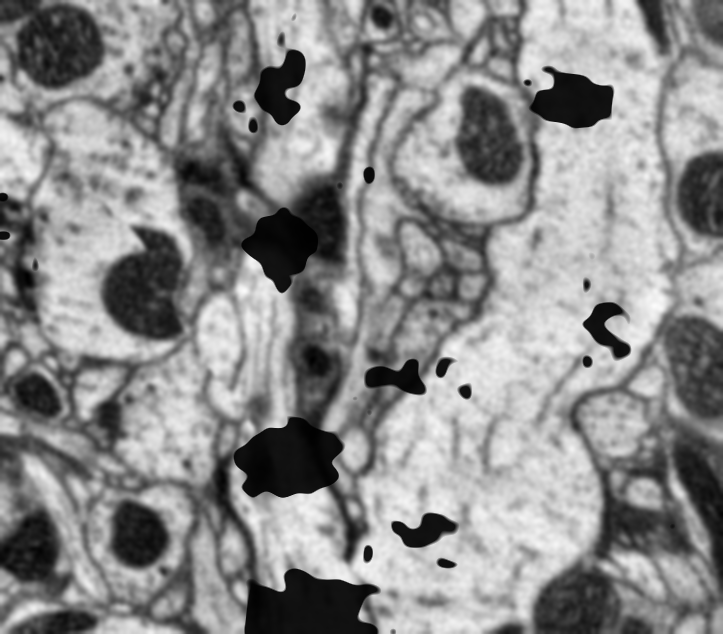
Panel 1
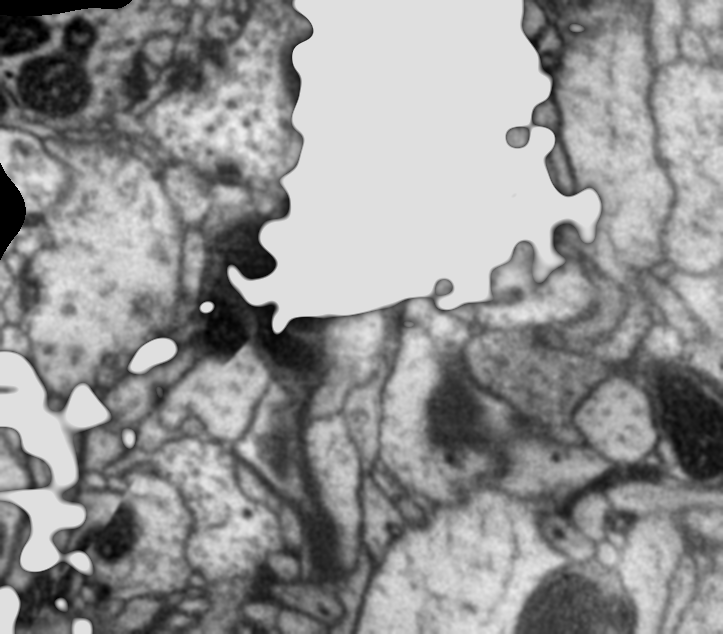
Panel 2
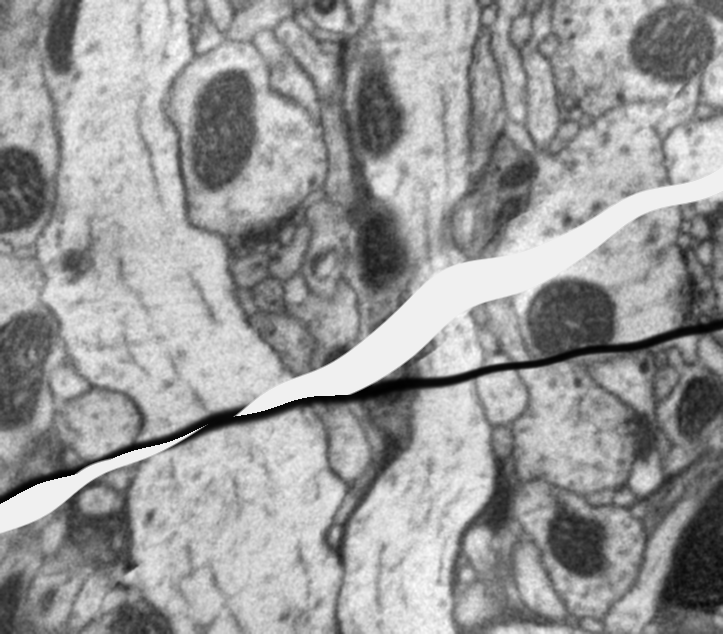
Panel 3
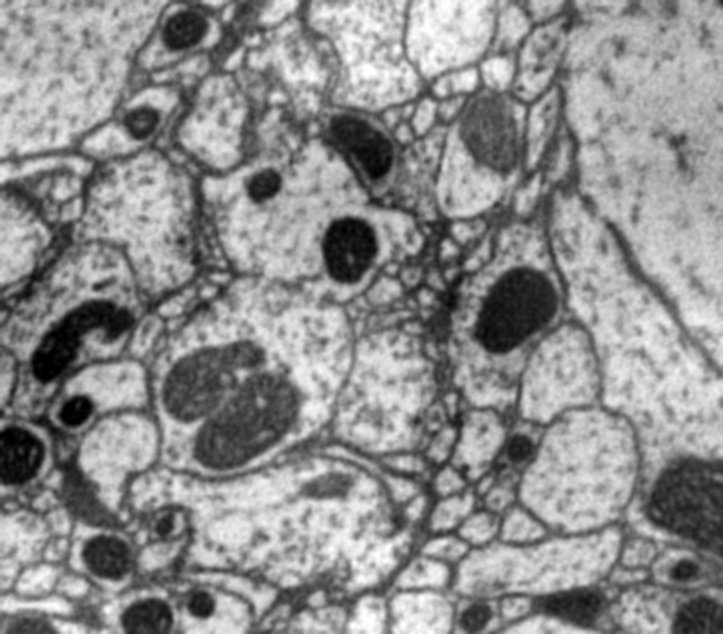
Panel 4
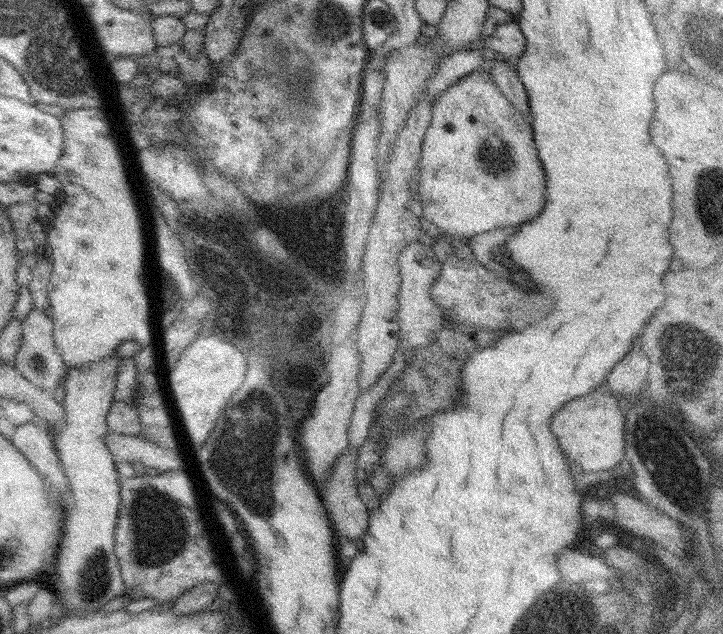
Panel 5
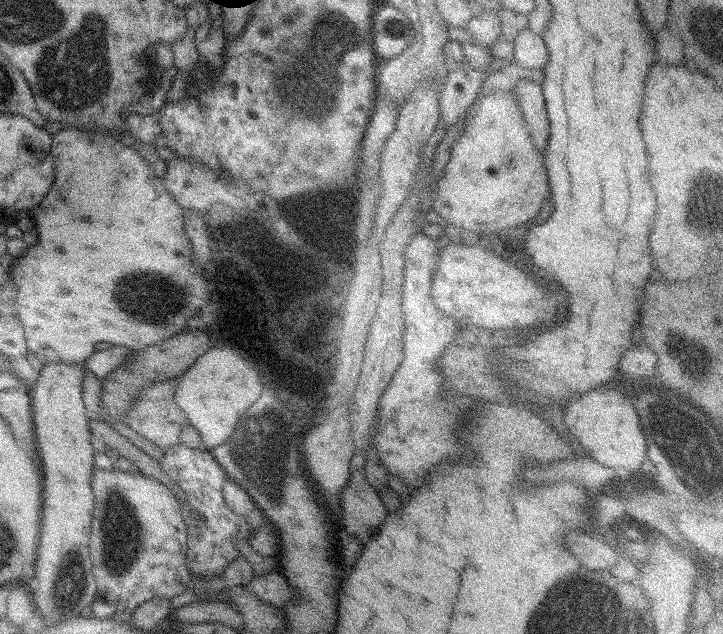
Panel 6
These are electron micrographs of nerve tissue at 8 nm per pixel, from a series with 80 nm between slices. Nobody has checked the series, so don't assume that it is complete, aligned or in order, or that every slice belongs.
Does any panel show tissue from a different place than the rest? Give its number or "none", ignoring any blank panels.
4

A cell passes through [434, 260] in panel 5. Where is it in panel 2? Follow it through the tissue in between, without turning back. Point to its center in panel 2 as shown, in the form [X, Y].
[435, 433]

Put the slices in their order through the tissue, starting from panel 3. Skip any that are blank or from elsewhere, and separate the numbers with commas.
3, 1, 5, 6, 2

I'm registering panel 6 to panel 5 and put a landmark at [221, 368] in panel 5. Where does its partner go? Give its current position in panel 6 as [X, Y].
[237, 375]

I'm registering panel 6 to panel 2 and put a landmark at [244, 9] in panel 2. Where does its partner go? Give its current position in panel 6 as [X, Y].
[225, 20]

